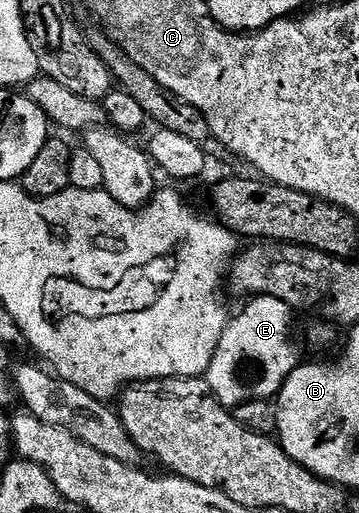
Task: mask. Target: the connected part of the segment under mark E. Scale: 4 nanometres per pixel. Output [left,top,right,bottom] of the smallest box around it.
[205,295,301,411]

